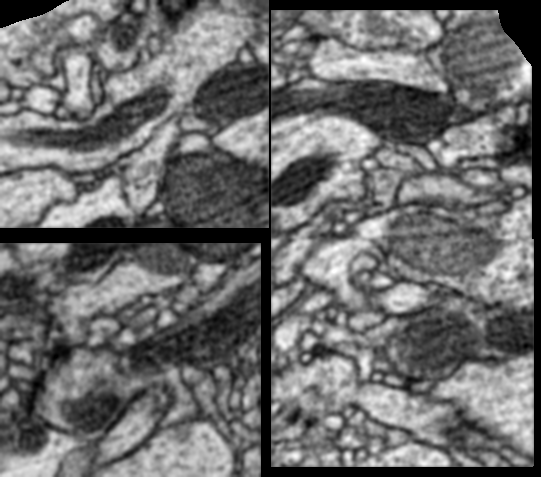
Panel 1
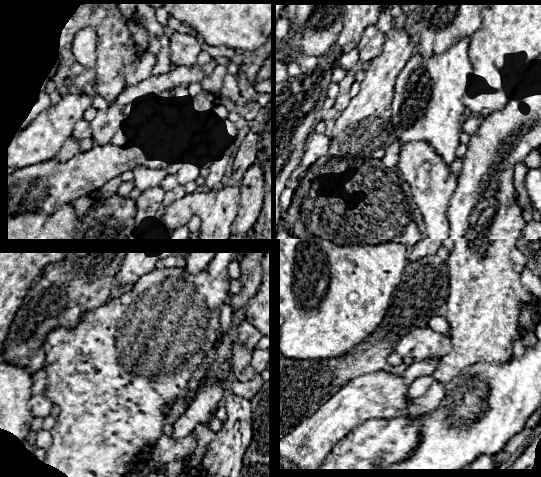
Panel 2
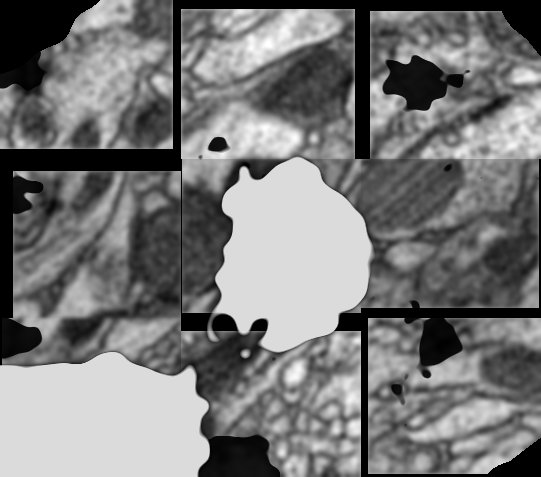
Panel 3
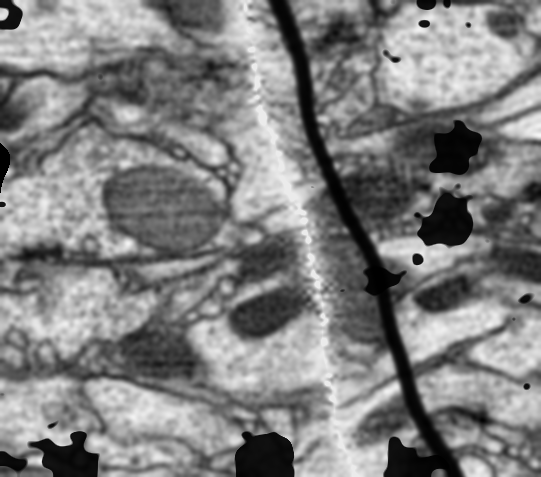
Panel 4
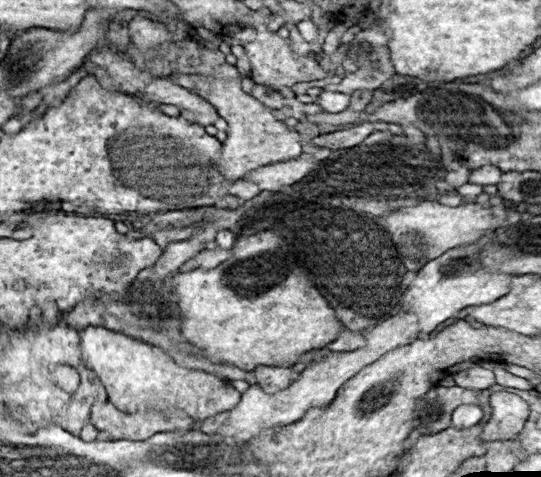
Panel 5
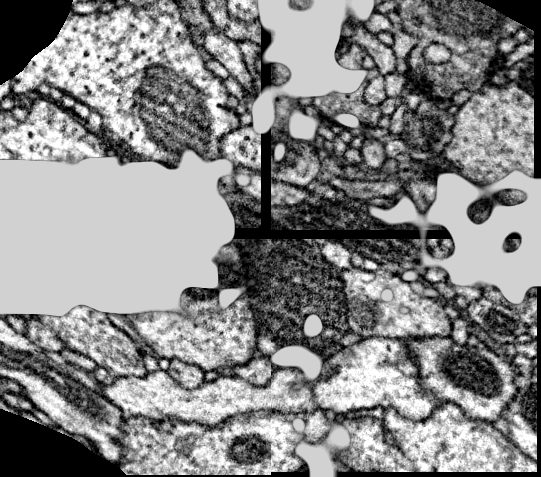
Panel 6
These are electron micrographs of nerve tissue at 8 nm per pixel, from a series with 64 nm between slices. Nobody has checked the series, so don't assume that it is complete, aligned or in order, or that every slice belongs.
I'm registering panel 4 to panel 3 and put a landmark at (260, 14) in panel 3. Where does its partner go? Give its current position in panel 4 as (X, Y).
(156, 442)

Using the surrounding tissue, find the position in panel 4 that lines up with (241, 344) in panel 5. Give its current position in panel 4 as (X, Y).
(247, 384)

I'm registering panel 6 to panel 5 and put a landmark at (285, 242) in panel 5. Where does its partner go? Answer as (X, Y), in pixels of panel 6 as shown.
(249, 258)

